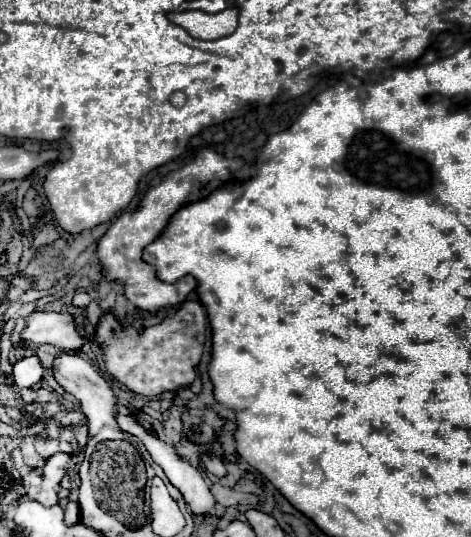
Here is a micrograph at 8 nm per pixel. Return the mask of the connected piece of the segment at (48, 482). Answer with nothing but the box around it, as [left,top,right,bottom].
[43,452,71,490]

